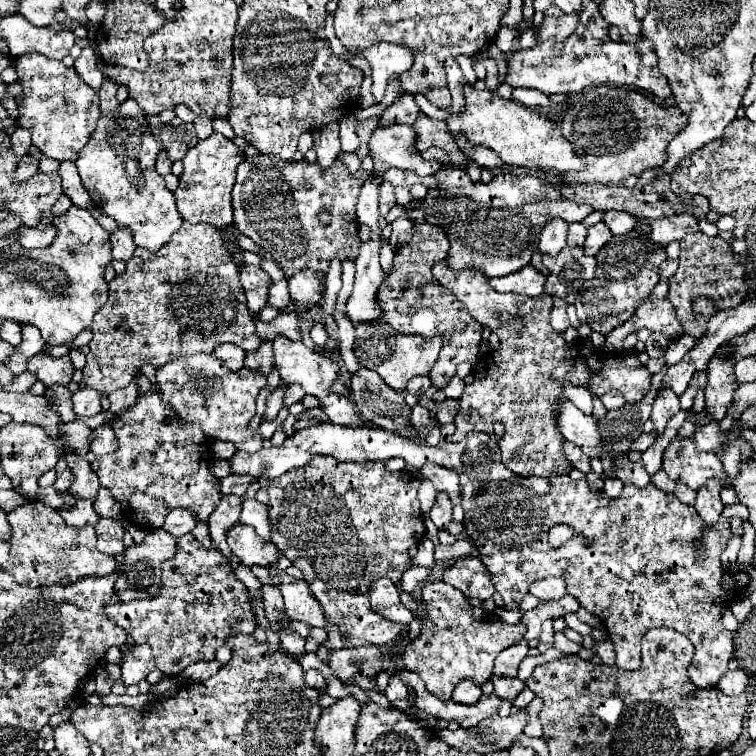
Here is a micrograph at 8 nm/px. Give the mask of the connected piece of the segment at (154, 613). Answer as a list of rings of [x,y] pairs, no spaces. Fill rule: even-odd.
[[[187,534],[177,540],[177,552],[171,560],[163,562],[163,574],[161,574],[161,592],[153,598],[145,600],[133,600],[133,602],[119,602],[115,606],[107,606],[107,616],[125,628],[129,636],[133,636],[135,644],[149,644],[155,656],[155,666],[165,674],[179,674],[189,664],[195,664],[199,660],[213,660],[219,646],[225,644],[225,640],[233,634],[253,634],[257,624],[251,614],[247,588],[243,582],[239,582],[227,564],[225,556],[219,550],[207,550],[203,548],[193,534]]]

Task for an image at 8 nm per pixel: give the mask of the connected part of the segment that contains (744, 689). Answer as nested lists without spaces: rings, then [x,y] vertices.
[[[729,670],[719,678],[715,686],[727,696],[741,696],[749,692],[749,676],[743,670]]]

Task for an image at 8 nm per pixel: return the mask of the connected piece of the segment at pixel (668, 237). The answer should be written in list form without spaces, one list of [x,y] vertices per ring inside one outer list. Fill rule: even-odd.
[[[677,214],[673,218],[659,218],[655,222],[649,222],[645,218],[645,224],[651,226],[651,230],[647,234],[651,238],[651,242],[657,242],[661,246],[667,246],[673,240],[683,240],[687,234],[699,230],[697,218],[693,218],[689,214]]]

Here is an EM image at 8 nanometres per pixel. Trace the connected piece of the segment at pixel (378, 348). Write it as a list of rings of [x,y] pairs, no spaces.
[[[365,322],[359,324],[355,330],[355,356],[359,364],[369,370],[375,370],[385,380],[385,384],[389,384],[395,390],[405,390],[407,382],[413,376],[427,376],[435,366],[441,344],[443,344],[441,336],[433,336],[431,340],[423,342],[417,336],[399,334],[389,324],[379,322]]]

